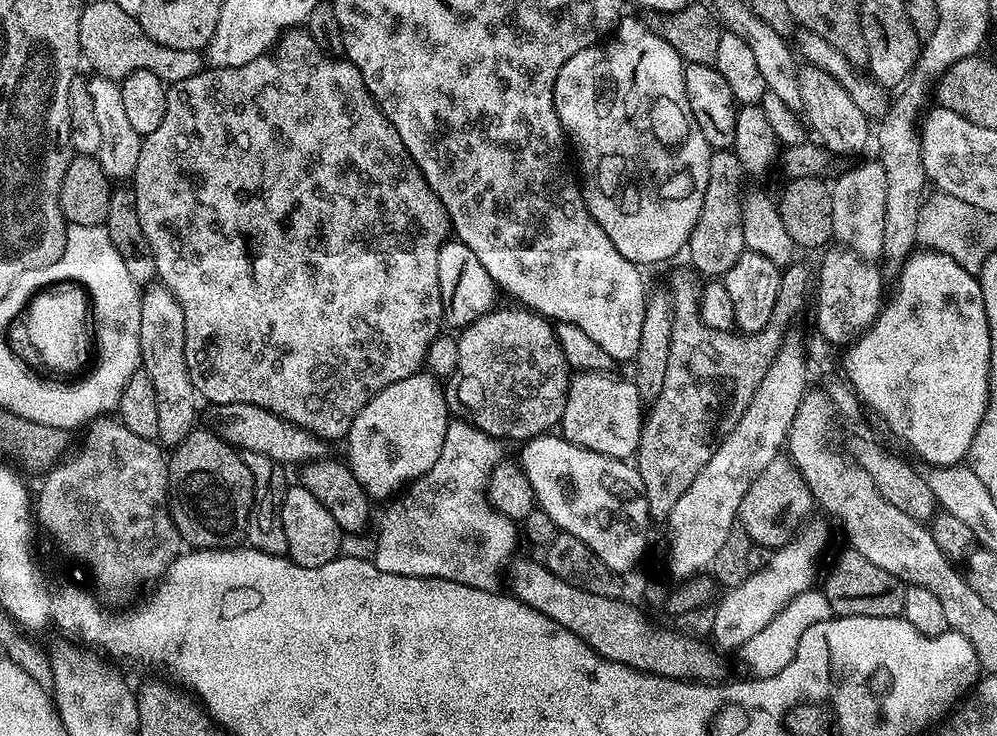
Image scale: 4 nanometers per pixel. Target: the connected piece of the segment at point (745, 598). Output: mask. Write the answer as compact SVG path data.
M803 527L795 538L775 549L769 555L767 563L753 569L738 586L727 589L714 606L714 626L710 634L715 645L724 652L741 649L746 641L764 630L774 615L784 609L794 597L809 591L815 585L813 582L818 570L818 558L825 544L824 527Z

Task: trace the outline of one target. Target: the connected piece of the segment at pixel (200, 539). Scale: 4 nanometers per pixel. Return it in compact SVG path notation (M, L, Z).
M206 426L193 427L190 434L176 448L171 449L168 462L168 513L181 541L193 549L235 548L245 543L248 535L248 519L252 517L254 478L243 455L221 436Z

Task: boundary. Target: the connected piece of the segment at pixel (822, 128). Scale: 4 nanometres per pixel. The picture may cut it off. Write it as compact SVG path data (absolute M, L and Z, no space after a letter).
M805 63L798 74L798 94L802 94L802 116L807 127L816 131L815 139L830 151L847 158L851 152L860 152L870 144L870 128L868 132L868 112L853 101L847 90L839 82L830 76L826 70L818 66Z

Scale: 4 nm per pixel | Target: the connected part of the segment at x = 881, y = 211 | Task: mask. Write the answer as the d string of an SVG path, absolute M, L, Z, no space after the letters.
M872 158L849 172L841 171L831 181L830 187L834 206L833 237L861 260L879 261L882 256L882 230L886 230L886 174L879 159Z

